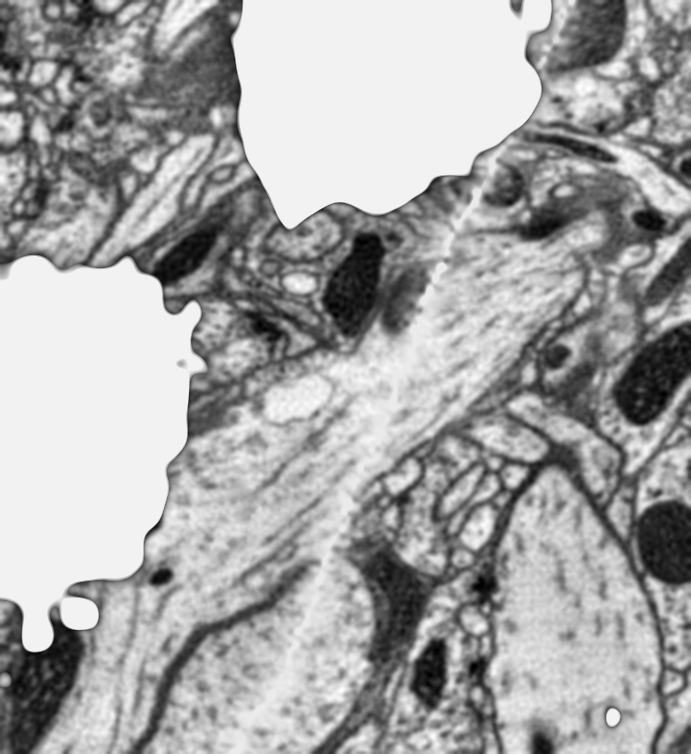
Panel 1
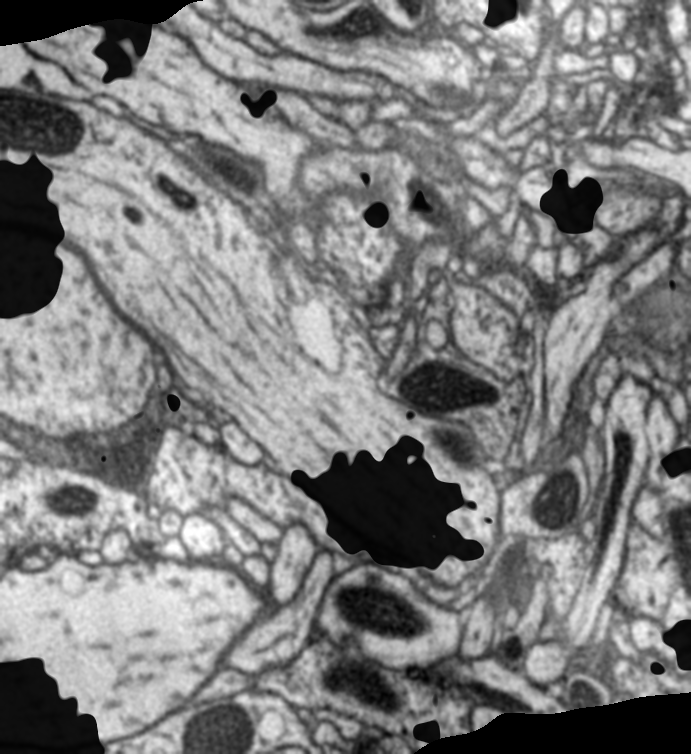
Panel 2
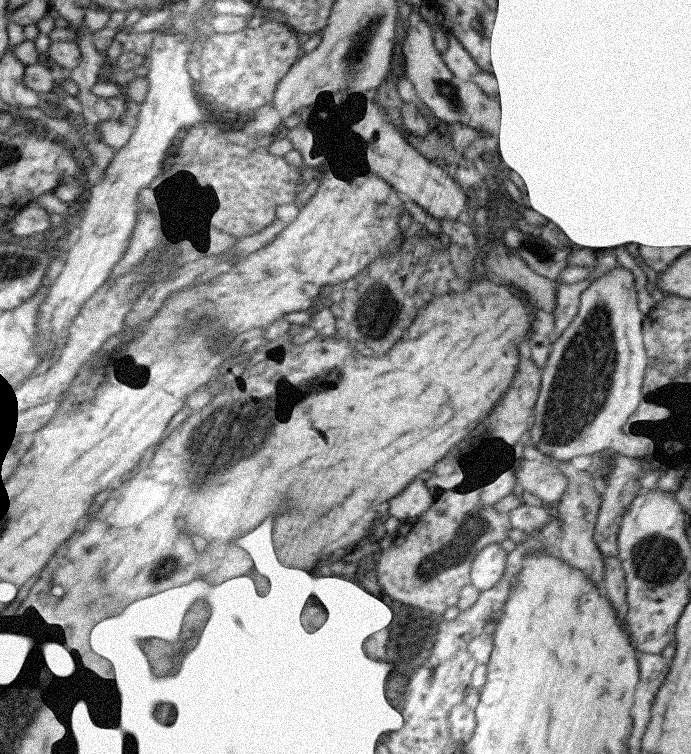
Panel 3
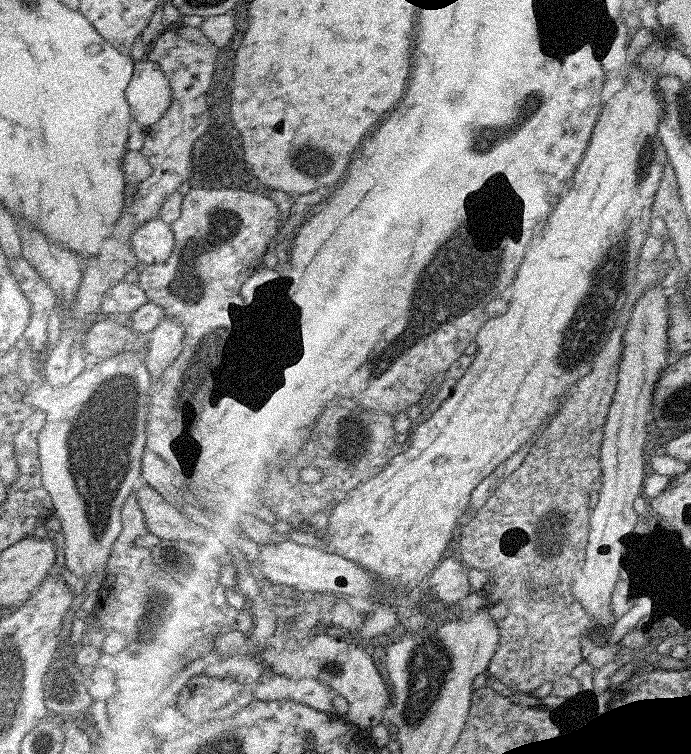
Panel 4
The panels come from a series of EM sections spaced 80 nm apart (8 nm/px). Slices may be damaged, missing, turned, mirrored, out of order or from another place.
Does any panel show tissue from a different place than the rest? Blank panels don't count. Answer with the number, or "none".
none

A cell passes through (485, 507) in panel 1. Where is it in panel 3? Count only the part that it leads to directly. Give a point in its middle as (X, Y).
(487, 569)

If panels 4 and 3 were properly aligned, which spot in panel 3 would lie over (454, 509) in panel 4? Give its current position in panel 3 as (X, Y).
(301, 217)

